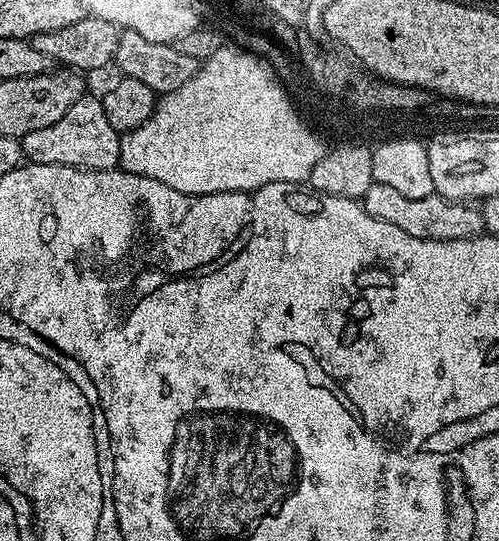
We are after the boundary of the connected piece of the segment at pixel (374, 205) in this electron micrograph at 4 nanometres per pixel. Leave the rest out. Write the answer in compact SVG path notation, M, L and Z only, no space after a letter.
M374 183L362 199L363 209L370 216L395 224L396 228L404 228L408 236L416 236L420 240L464 240L477 238L483 233L482 211L473 205L453 198L441 198L432 193L420 200L408 200L386 184Z

